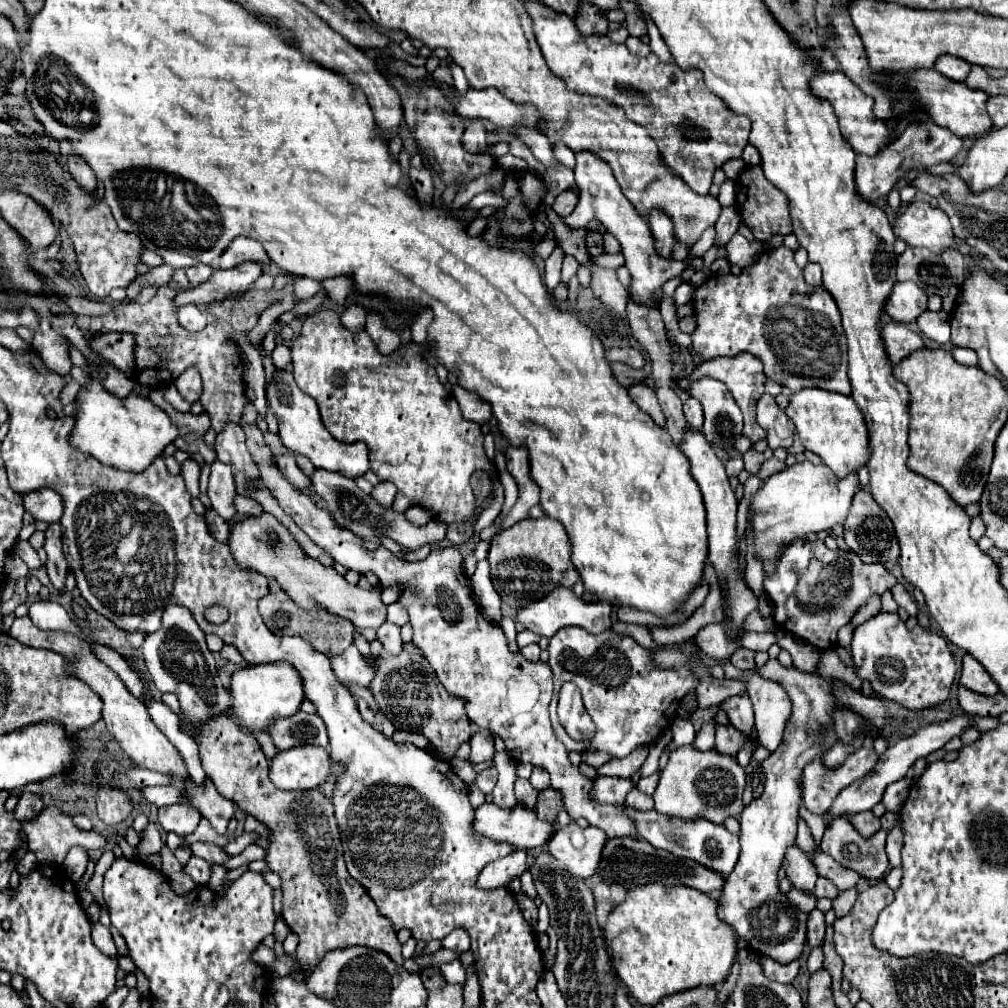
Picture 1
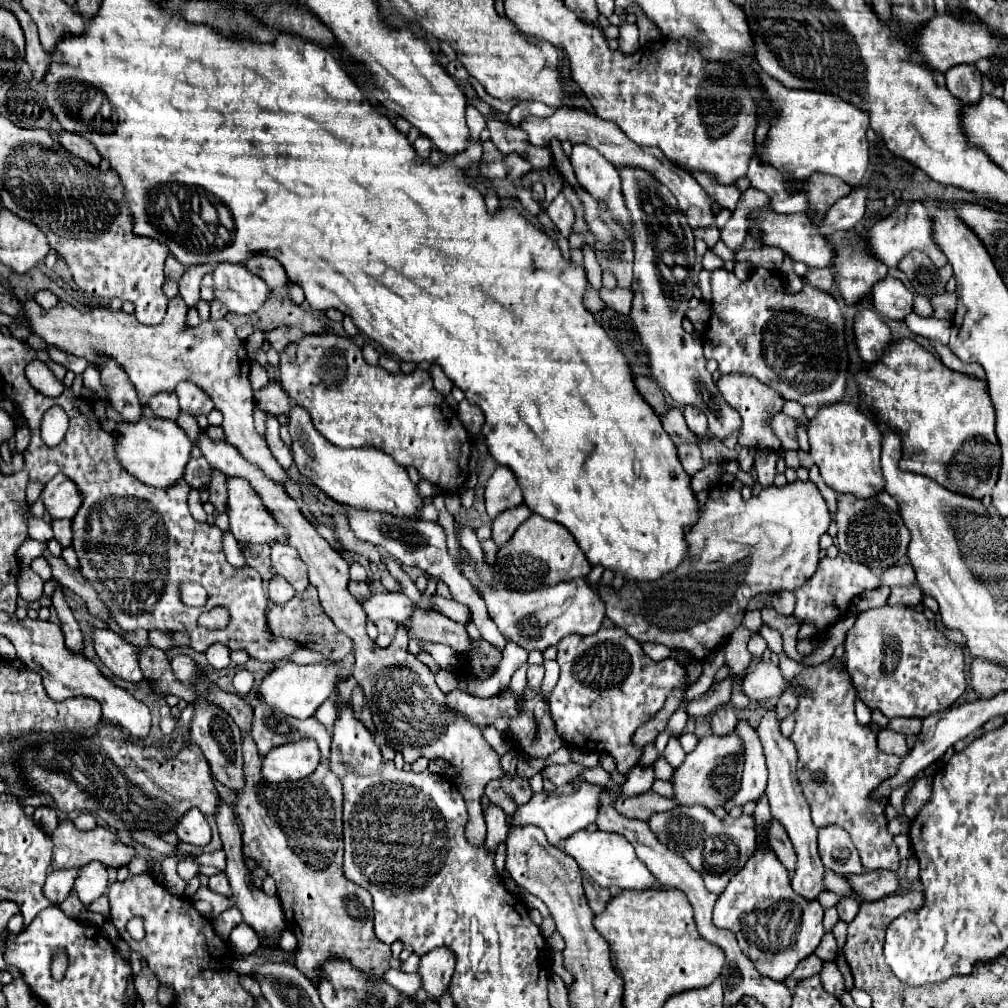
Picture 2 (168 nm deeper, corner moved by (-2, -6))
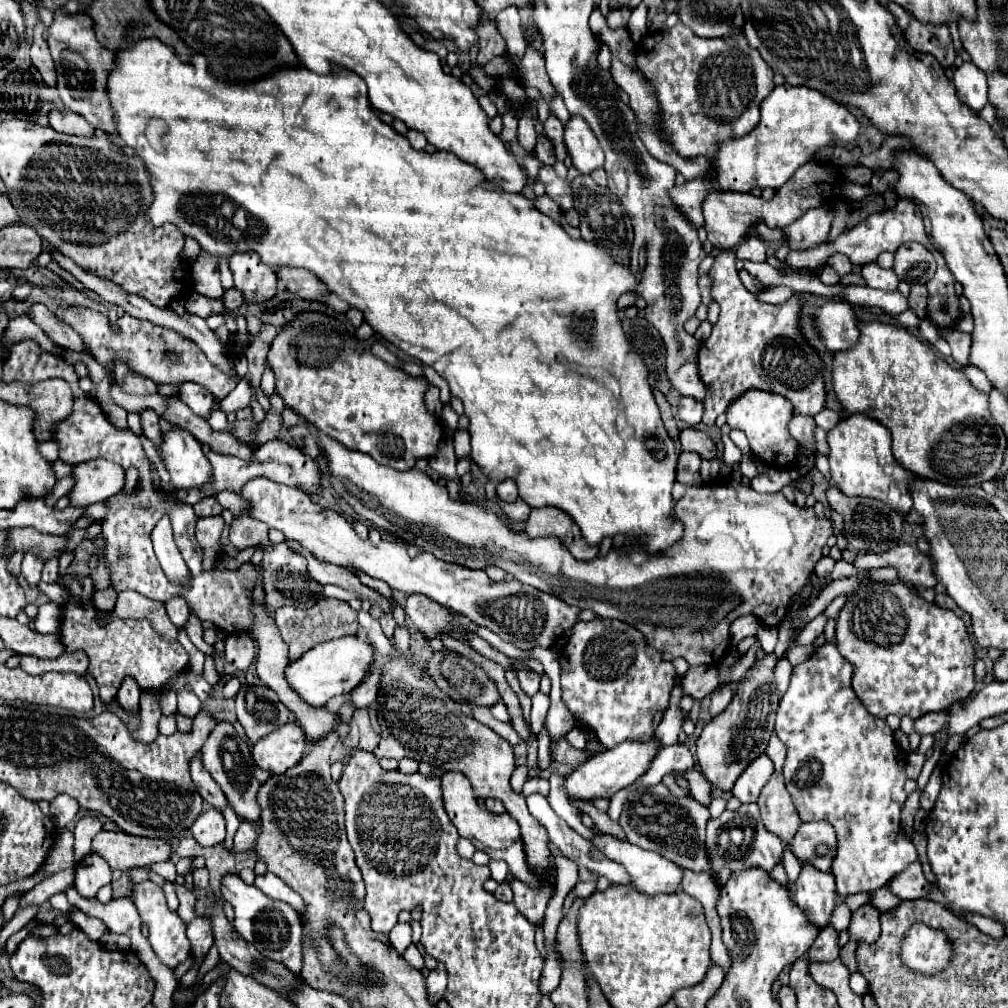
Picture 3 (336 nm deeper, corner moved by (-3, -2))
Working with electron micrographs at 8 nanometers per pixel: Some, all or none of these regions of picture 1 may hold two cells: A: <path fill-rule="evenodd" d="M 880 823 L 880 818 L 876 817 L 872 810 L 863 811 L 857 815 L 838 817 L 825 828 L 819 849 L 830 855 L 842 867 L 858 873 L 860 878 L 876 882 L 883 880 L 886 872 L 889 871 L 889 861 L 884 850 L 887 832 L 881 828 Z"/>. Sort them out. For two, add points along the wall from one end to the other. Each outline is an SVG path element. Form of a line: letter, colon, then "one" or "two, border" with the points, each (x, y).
A: two, border (847, 816), (851, 824), (862, 835), (871, 835), (880, 829)

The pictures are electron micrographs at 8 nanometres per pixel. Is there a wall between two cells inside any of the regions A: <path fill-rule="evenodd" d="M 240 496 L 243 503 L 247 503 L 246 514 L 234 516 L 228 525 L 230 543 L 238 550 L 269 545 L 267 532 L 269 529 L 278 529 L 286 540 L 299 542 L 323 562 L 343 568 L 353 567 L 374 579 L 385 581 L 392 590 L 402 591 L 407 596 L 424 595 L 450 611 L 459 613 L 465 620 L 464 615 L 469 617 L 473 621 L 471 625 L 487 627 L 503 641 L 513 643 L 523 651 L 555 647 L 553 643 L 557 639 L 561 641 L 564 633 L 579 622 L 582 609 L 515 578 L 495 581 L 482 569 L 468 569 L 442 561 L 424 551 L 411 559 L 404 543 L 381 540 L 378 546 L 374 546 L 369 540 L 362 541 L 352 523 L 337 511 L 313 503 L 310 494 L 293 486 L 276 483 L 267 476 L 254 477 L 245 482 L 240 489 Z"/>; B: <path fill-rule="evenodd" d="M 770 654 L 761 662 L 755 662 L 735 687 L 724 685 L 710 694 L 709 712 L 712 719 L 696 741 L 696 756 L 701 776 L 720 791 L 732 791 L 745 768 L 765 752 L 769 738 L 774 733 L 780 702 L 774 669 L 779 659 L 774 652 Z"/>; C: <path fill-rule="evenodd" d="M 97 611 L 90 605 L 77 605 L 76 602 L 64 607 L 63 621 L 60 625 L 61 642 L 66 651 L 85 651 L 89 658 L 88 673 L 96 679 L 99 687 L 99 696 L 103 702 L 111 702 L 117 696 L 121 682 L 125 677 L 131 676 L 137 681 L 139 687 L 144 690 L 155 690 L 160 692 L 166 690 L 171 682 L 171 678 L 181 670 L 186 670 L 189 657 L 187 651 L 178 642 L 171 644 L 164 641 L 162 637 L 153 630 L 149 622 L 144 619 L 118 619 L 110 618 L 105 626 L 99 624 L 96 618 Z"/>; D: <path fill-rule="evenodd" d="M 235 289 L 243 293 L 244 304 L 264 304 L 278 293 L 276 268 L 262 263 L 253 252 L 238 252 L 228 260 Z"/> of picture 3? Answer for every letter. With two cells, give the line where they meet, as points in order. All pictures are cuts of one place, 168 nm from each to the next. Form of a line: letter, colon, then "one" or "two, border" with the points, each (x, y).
A: two, border (246, 514), (248, 513), (264, 522), (270, 528)
B: two, border (734, 687), (731, 702), (722, 712), (712, 718)
C: one
D: one

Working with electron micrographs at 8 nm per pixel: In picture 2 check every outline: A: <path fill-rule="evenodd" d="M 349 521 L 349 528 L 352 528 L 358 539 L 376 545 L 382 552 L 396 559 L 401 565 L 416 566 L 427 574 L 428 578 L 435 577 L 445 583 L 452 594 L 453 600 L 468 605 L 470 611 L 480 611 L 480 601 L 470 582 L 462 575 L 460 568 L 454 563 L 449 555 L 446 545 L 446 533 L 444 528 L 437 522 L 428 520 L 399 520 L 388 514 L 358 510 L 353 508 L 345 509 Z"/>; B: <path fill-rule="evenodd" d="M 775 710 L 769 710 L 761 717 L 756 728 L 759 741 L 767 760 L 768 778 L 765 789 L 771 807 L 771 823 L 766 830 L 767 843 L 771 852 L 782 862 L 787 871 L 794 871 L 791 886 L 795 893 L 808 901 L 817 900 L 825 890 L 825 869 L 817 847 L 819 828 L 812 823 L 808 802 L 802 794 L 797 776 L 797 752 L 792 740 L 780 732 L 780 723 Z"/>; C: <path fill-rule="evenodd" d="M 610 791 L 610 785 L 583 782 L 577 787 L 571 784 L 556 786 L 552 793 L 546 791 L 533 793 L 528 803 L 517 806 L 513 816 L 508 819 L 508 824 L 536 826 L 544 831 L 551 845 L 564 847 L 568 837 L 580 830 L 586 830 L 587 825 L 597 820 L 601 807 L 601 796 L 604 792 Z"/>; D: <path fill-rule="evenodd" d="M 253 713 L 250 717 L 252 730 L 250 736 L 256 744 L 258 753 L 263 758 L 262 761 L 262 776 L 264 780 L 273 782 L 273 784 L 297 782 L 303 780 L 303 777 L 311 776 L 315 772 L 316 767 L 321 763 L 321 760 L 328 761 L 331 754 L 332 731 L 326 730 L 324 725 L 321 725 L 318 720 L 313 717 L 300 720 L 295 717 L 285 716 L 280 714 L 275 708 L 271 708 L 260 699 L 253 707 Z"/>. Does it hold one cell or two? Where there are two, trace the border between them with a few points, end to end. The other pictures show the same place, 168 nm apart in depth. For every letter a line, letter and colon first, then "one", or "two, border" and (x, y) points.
A: one
B: two, border (773, 818), (783, 827), (795, 850), (794, 871)
C: one
D: two, border (262, 757), (275, 746), (287, 741), (309, 737), (317, 745), (322, 758)

